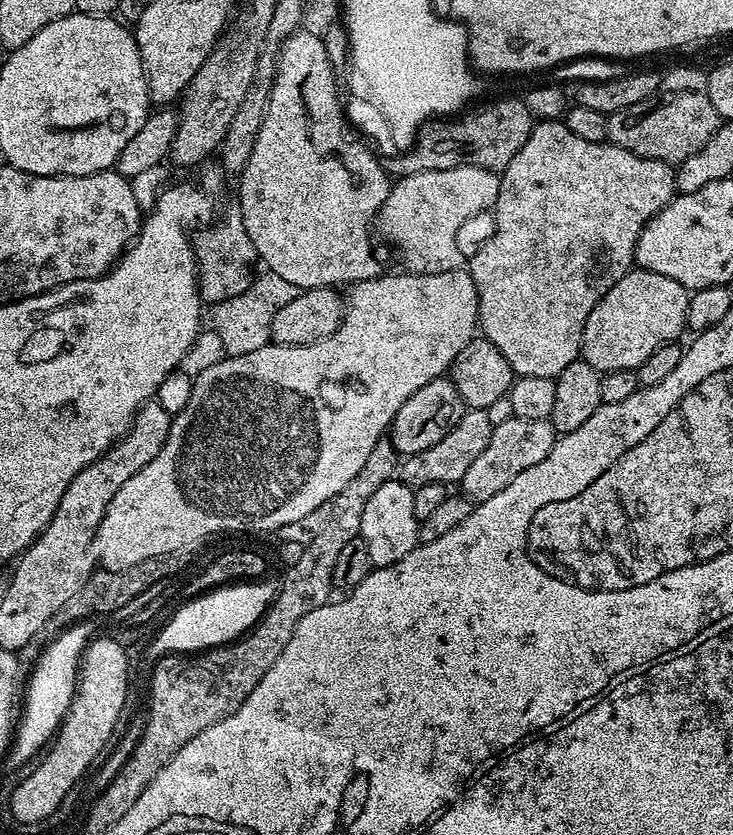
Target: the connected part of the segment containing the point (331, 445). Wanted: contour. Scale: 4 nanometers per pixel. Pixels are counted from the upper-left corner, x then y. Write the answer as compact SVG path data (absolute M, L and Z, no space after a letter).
M467 270L459 272L443 272L442 274L403 274L404 276L387 276L381 274L369 280L355 281L347 289L344 305L344 320L330 338L322 338L306 346L286 346L271 342L261 349L242 354L241 357L225 355L217 364L204 368L194 379L194 391L190 393L190 402L186 402L186 410L172 417L170 434L166 438L166 446L158 450L157 456L147 466L142 466L134 478L129 478L114 494L110 506L106 506L106 514L97 526L94 548L104 555L103 567L108 570L129 568L139 560L154 558L166 552L181 551L180 544L192 544L196 536L212 536L215 532L272 532L275 533L286 522L294 522L310 510L318 510L318 506L331 502L338 490L362 470L370 450L389 431L394 414L398 414L398 406L414 394L414 390L422 390L426 382L434 382L439 376L451 369L454 358L465 348L478 332L478 290Z

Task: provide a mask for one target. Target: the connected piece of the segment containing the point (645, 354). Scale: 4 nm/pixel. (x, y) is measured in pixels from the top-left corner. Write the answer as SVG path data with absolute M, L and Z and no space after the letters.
M636 266L627 272L621 280L610 286L608 293L590 310L590 318L586 318L586 330L580 347L582 359L601 374L610 370L626 370L637 368L658 350L658 346L670 344L681 339L680 331L686 328L686 310L688 309L689 289L683 288L674 278L666 278L666 274L654 274L650 270Z

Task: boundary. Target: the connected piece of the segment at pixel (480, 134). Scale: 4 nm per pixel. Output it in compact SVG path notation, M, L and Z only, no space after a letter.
M523 99L516 100L496 100L493 104L485 106L481 112L472 112L469 116L461 115L459 118L432 118L424 123L413 141L411 147L403 149L399 154L391 157L386 171L389 177L399 178L401 176L413 176L419 172L429 172L430 170L450 170L463 164L488 168L497 174L503 172L506 166L510 166L510 158L526 146L526 138L530 138L534 117Z

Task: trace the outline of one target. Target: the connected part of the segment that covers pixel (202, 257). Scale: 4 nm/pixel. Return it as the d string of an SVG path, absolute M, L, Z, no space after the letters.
M232 204L222 220L205 227L193 239L197 264L197 284L200 285L201 299L208 304L215 304L230 299L251 286L255 276L259 256L250 234L246 233L239 207Z

